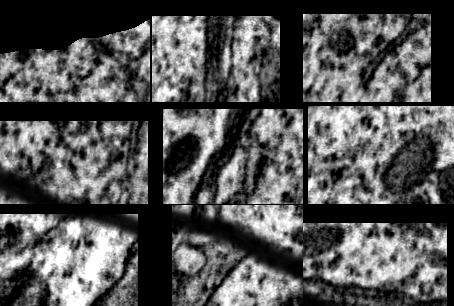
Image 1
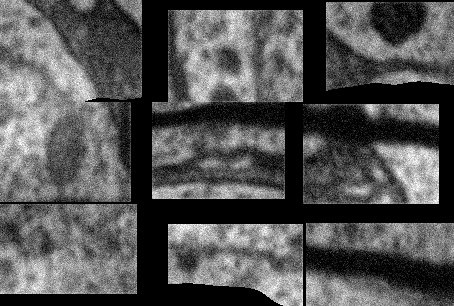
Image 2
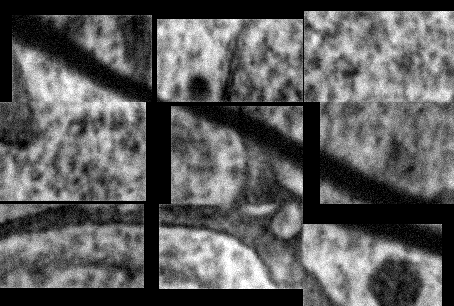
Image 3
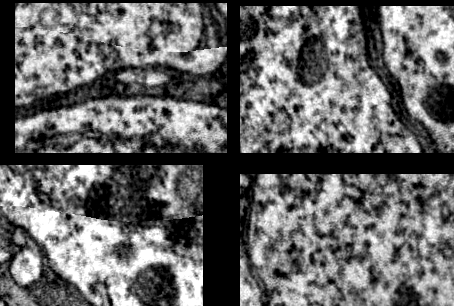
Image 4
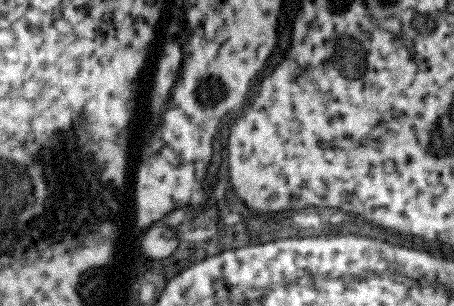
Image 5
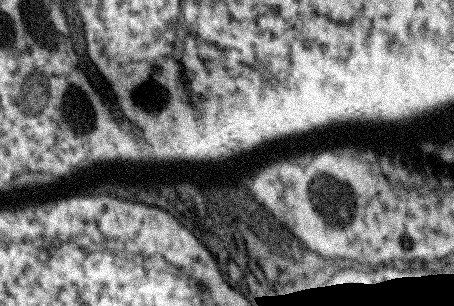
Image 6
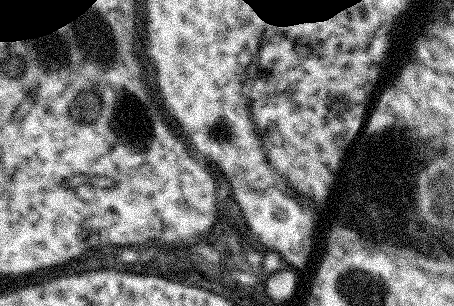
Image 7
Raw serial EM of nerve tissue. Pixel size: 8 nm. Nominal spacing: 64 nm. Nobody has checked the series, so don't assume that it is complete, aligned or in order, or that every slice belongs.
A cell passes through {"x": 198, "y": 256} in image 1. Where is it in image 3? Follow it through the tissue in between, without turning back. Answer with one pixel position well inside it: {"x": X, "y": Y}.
{"x": 288, "y": 222}

